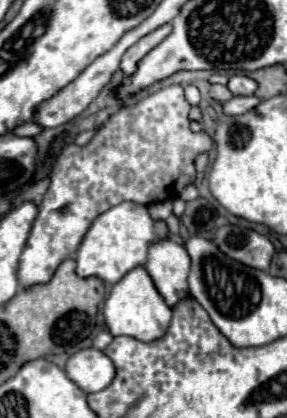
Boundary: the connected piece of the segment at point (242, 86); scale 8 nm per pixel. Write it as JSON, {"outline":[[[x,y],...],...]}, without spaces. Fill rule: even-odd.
{"outline":[[[232,75],[228,81],[228,89],[234,95],[254,95],[254,91],[258,89],[258,83],[246,75]]]}

